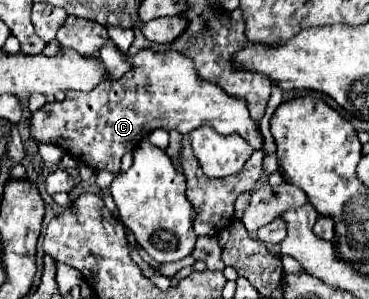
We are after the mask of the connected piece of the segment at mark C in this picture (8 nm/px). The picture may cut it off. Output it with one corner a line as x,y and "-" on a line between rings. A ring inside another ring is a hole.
141,50
129,62
133,68
119,80
103,80
89,94
67,92
63,102
47,102
31,116
31,136
37,142
61,146
93,170
109,172
117,172
123,154
133,152
157,128
189,134
193,128
209,124
219,134
239,134
251,148
263,148
263,136
249,114
247,102
201,80
187,56
173,50

